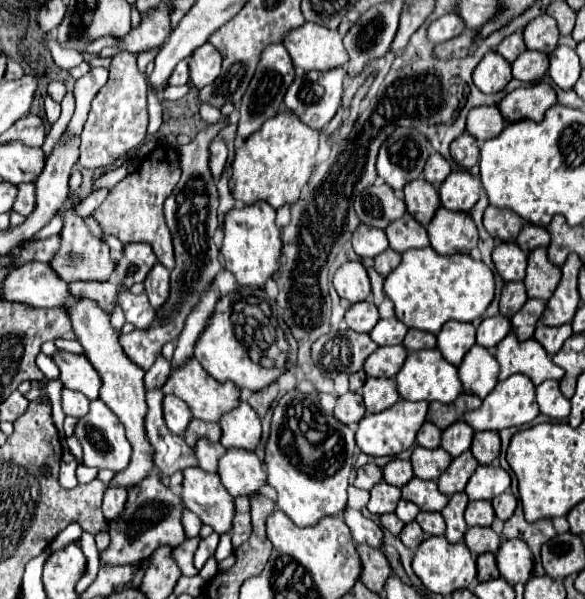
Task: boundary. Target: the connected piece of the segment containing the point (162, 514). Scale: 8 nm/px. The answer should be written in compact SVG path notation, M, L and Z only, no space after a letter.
M154 471L144 481L136 483L136 487L128 489L126 509L118 519L110 521L110 545L100 555L100 559L110 565L128 565L148 559L162 545L178 547L184 541L182 511L184 511L182 497L174 495L160 481L160 473Z

